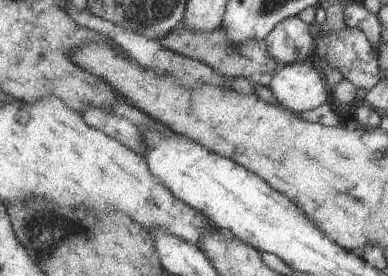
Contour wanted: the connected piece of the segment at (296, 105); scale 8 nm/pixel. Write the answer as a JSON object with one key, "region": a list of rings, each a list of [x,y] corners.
{"region":[[[313,59],[280,67],[272,75],[269,87],[275,99],[297,115],[325,105],[332,91]]]}

